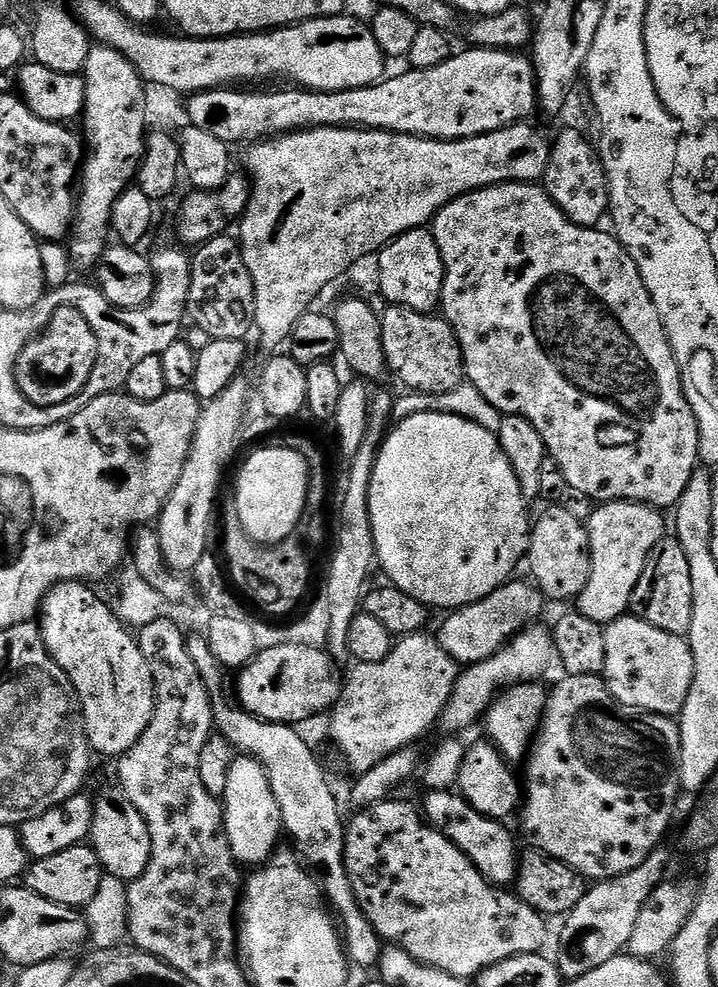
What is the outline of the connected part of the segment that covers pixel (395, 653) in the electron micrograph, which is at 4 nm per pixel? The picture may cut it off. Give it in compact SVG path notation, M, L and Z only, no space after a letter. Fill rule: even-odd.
M417 630L407 636L399 637L399 639L393 643L392 653L386 658L382 658L382 662L374 662L373 664L357 663L355 667L348 672L353 671L349 674L348 680L346 676L346 679L343 681L340 690L340 699L336 701L330 712L330 717L332 716L332 740L336 743L337 750L344 755L345 762L353 768L353 773L369 772L371 768L378 766L378 762L390 758L390 754L394 754L403 748L413 747L413 745L417 743L415 740L422 739L435 724L439 725L441 723L444 715L444 707L448 705L448 700L452 697L452 691L456 685L457 678L460 677L462 668L461 665L457 664L454 658L442 648L435 635L430 634L430 636L427 636L426 633L427 631Z

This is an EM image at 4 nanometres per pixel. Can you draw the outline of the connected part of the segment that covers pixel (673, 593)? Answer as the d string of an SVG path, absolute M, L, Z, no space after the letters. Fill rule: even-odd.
M676 539L660 540L648 555L642 578L634 586L630 612L650 626L666 630L666 634L687 637L690 622L694 622L694 586L690 586L690 562L686 562L686 553Z

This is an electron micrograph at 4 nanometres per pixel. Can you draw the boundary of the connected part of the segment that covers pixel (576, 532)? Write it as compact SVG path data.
M548 506L543 510L540 517L535 517L528 543L526 564L532 567L531 579L549 601L575 601L590 578L592 555L588 549L588 529L583 519L567 512L564 506Z

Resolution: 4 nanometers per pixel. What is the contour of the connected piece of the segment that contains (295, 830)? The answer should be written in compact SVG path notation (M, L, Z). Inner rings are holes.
M217 699L212 706L214 728L231 742L237 753L252 756L266 770L274 798L282 810L283 829L292 838L299 857L318 875L331 911L340 919L341 935L349 961L356 967L379 963L382 941L366 918L350 884L345 866L346 822L332 786L313 750L293 725L271 724L245 712L235 703Z

